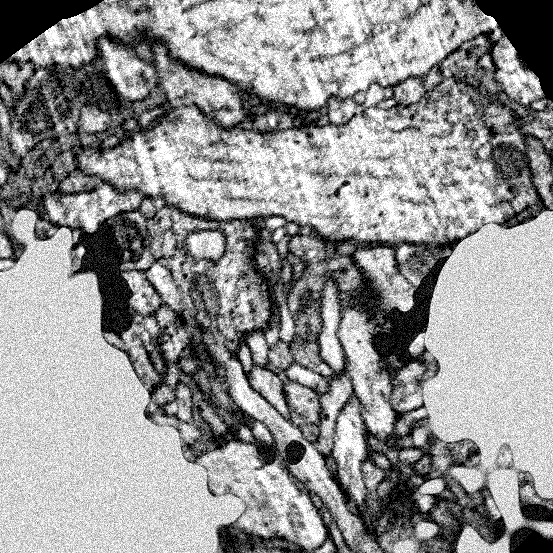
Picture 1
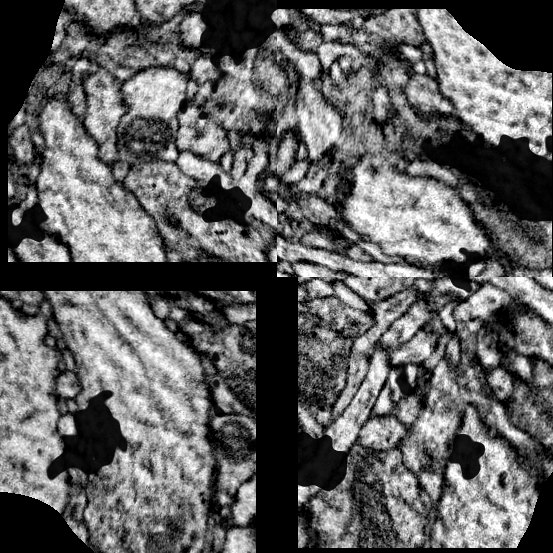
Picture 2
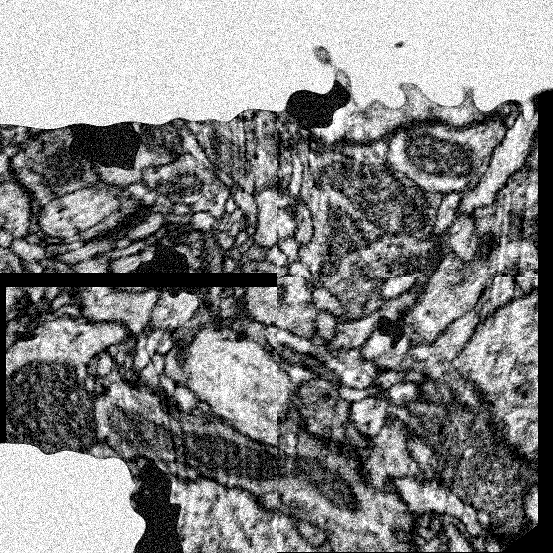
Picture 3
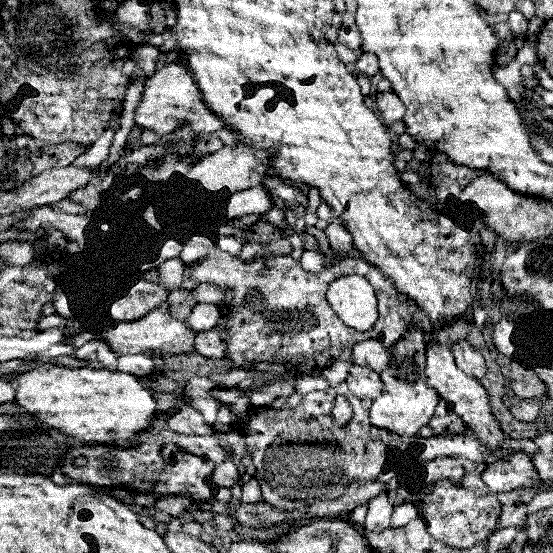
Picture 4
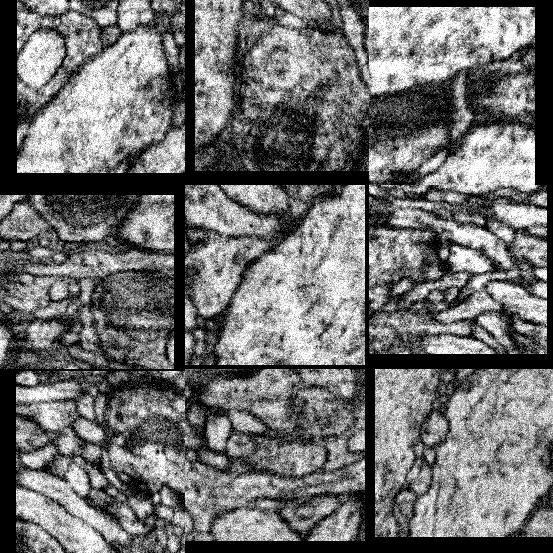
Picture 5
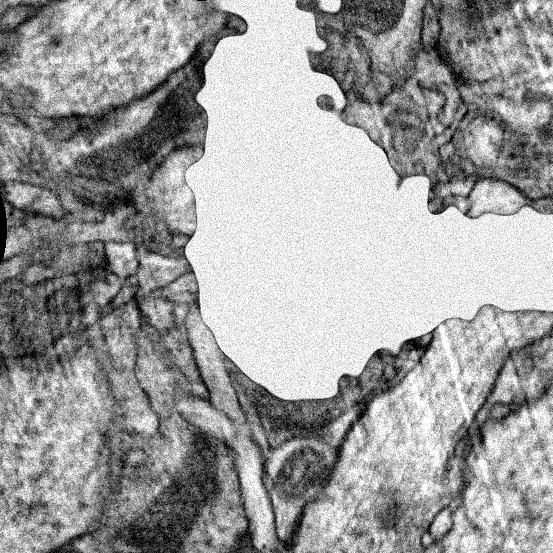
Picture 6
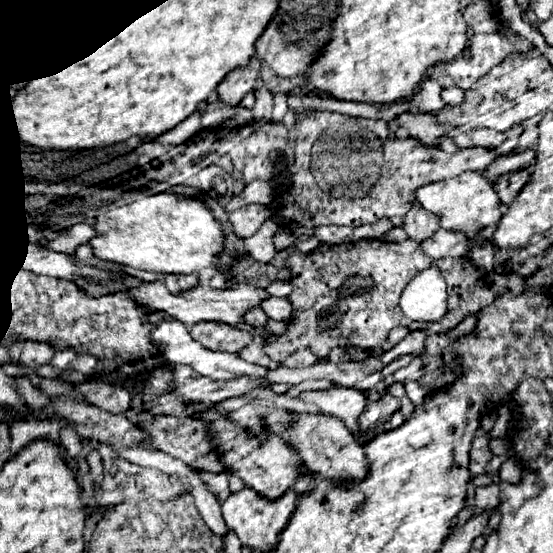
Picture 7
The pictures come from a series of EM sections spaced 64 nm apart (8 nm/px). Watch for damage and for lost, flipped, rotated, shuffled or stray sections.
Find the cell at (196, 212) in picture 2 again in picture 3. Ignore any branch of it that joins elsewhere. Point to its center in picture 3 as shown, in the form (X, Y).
(248, 154)

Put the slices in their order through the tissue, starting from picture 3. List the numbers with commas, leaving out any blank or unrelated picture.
3, 6, 2, 1, 5, 4, 7

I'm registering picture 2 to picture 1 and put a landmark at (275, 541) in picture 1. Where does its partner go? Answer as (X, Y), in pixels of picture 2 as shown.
(475, 213)

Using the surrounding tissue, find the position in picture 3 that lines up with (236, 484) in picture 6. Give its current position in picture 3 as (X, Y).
(497, 204)

